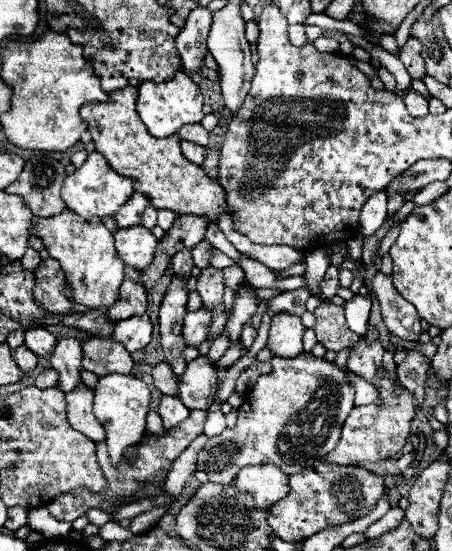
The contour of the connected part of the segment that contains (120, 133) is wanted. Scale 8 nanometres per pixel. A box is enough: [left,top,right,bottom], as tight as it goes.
[81,87,227,221]

